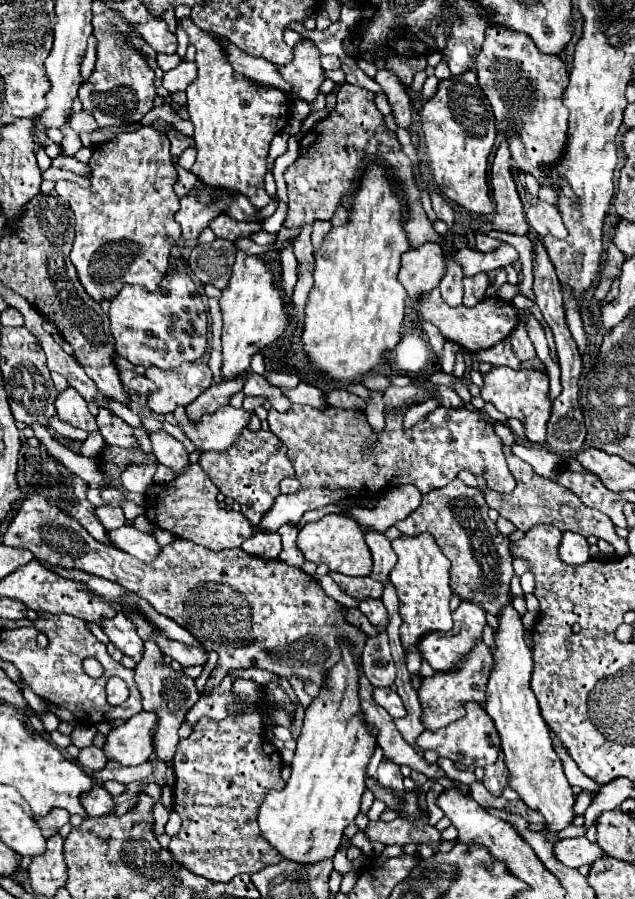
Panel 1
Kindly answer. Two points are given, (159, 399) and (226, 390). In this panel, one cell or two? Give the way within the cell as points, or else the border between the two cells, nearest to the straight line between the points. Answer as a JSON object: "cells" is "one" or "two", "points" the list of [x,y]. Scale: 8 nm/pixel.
{"cells":"two","points":[[186,407],[188,407],[196,398],[198,398],[198,396],[202,394],[202,392],[205,392],[206,388],[209,388],[213,383]]}

